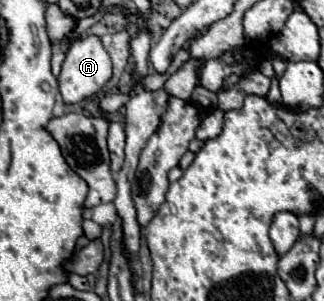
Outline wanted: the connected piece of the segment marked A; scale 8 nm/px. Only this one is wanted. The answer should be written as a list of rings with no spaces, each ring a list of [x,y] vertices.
[[[97,35],[77,39],[63,61],[59,89],[65,103],[93,97],[111,79],[111,59]]]

